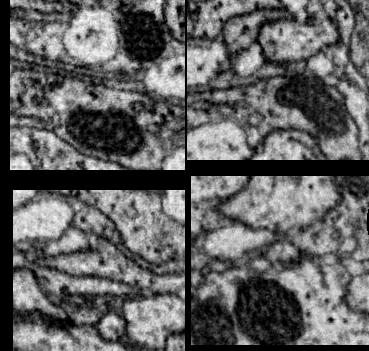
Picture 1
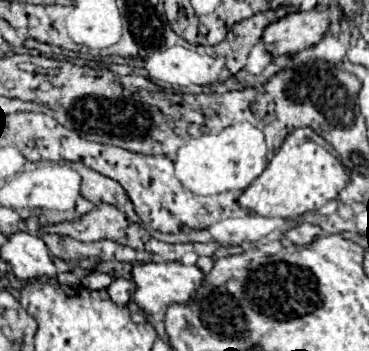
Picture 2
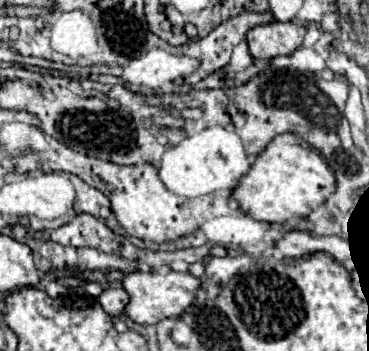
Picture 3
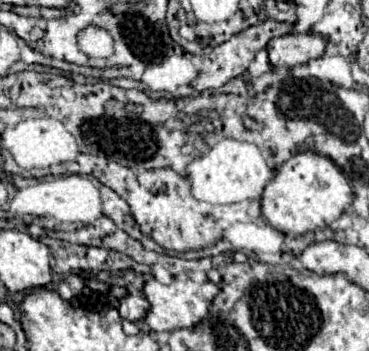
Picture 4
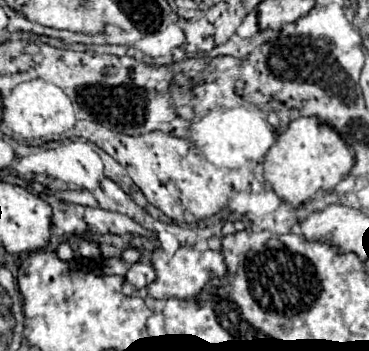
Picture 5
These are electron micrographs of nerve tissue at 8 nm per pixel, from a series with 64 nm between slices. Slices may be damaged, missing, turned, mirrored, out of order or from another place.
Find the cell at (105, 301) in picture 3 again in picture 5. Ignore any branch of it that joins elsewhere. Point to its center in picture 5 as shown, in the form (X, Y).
(140, 275)

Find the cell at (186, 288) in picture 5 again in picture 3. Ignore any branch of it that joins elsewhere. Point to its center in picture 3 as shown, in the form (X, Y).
(153, 296)

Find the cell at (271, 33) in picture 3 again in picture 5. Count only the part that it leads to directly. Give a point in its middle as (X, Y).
(276, 11)

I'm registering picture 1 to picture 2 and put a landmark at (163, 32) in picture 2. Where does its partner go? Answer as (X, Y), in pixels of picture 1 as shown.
(159, 44)

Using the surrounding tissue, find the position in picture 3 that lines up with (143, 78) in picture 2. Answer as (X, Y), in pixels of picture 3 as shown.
(124, 85)

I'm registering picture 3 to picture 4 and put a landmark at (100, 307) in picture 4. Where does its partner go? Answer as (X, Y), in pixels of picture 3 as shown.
(86, 305)

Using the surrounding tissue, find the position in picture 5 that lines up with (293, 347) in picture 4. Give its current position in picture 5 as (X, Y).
(289, 310)

